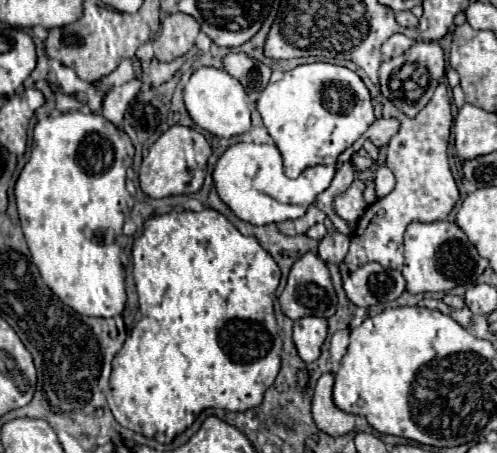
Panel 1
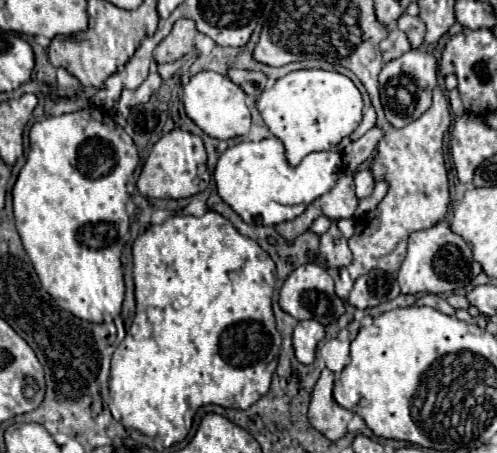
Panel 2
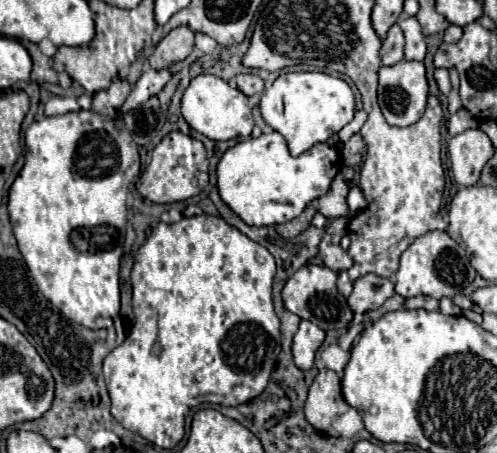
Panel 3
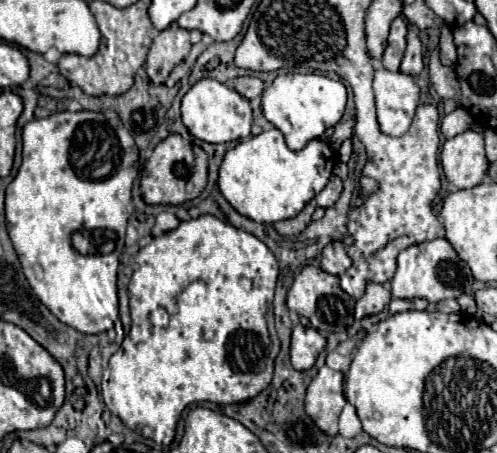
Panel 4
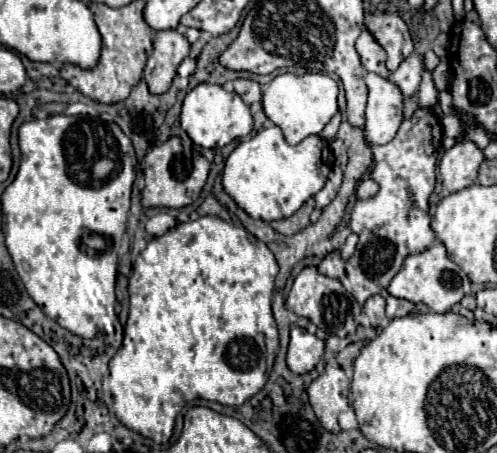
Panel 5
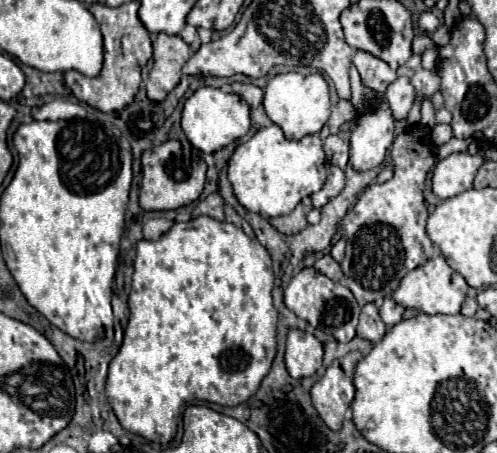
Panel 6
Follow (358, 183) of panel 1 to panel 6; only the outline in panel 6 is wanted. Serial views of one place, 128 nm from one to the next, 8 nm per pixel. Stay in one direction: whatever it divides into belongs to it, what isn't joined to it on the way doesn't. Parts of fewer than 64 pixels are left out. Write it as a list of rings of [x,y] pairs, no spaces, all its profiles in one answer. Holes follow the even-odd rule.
[[[330,166],[326,184],[322,186],[322,190],[318,190],[318,192],[312,194],[312,206],[314,206],[314,208],[322,208],[326,202],[330,202],[332,198],[336,198],[336,196],[342,192],[344,182],[346,182],[344,170],[336,168],[336,166]]]

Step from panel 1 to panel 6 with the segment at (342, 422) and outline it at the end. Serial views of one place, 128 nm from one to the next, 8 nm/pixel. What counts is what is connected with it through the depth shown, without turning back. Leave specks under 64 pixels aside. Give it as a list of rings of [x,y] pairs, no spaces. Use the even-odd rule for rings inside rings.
[[[338,362],[328,366],[324,376],[310,390],[312,404],[330,430],[342,428],[344,412],[352,402],[352,394],[354,394],[354,384],[342,372]]]

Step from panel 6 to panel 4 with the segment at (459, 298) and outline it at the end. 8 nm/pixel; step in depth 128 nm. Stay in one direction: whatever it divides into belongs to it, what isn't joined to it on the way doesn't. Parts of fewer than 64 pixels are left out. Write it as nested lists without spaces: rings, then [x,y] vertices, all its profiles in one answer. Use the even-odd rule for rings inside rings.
[[[436,238],[432,242],[414,244],[398,254],[398,270],[390,280],[390,292],[392,298],[424,298],[428,302],[440,302],[446,298],[458,298],[468,290],[470,282],[470,268],[458,258],[450,242],[446,238]]]

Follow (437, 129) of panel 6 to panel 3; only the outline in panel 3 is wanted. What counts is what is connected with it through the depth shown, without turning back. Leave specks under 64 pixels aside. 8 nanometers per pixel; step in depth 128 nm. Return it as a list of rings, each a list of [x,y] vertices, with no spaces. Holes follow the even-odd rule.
[[[460,108],[456,114],[450,116],[450,120],[448,120],[448,134],[450,136],[460,134],[468,128],[478,128],[478,120],[466,108]]]

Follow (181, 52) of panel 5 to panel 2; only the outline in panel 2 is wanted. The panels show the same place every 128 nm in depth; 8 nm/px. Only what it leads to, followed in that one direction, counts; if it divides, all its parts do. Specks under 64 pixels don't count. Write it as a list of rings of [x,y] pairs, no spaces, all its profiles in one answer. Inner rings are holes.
[[[180,18],[170,34],[156,46],[154,50],[154,60],[158,64],[164,64],[164,62],[174,62],[182,56],[186,56],[188,52],[194,50],[194,38],[196,38],[198,30],[196,30],[196,24],[194,20],[188,20],[188,18]]]

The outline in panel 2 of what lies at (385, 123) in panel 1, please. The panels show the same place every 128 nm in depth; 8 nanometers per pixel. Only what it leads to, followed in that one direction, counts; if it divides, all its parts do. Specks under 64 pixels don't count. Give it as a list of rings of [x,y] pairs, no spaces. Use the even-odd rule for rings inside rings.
[[[370,128],[362,138],[350,142],[342,150],[343,165],[348,170],[354,172],[362,162],[366,162],[368,158],[372,158],[372,154],[374,154],[380,138],[382,138],[382,130],[380,128]]]

